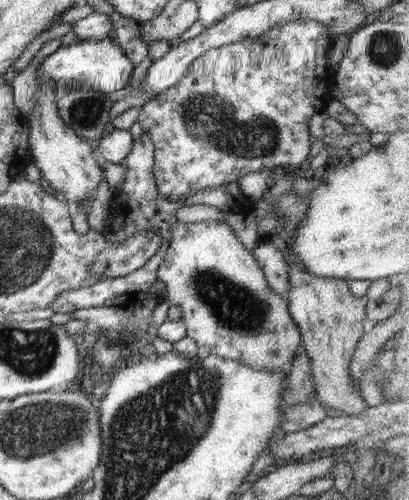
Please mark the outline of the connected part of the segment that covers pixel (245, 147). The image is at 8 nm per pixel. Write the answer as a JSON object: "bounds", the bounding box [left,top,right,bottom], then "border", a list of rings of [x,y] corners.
{"bounds":[138,19,332,200],"border":[[[299,19],[287,24],[269,29],[259,37],[245,38],[231,44],[225,44],[217,48],[211,48],[200,58],[191,63],[185,78],[182,78],[171,88],[156,95],[155,99],[148,100],[140,106],[138,122],[145,134],[154,144],[154,165],[152,171],[156,178],[158,191],[171,200],[177,200],[190,192],[204,189],[205,187],[221,186],[225,183],[238,181],[239,178],[250,172],[272,170],[278,166],[299,166],[303,160],[307,160],[310,151],[311,134],[309,132],[309,120],[315,112],[324,111],[330,100],[329,88],[332,84],[332,75],[329,73],[329,50],[331,38],[327,35],[323,24],[311,19]]]}

